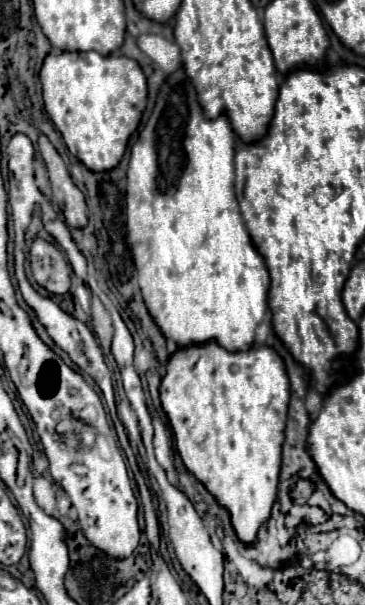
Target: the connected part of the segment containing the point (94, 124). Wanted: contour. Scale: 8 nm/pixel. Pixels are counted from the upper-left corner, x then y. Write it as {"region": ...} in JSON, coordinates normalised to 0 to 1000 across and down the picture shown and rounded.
{"region":[[[142,81],[110,114],[110,134],[126,187],[170,220],[192,253],[247,283],[312,279],[400,177],[405,147],[384,107],[340,91]]]}

